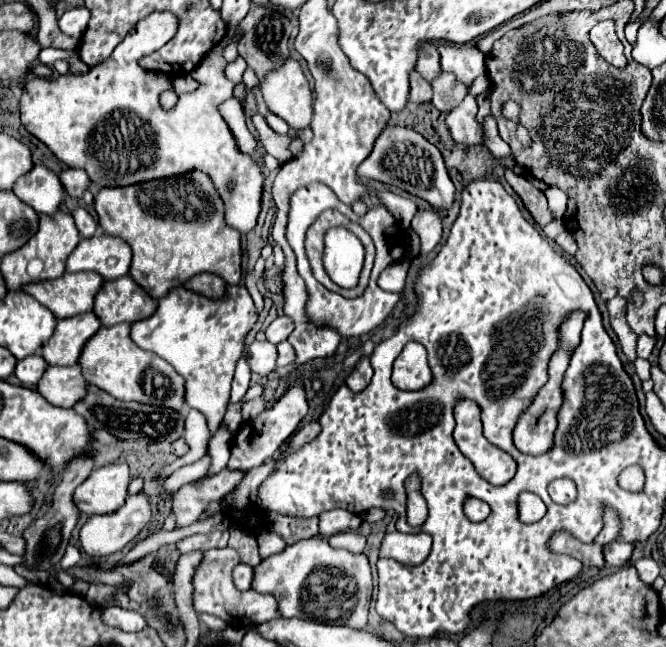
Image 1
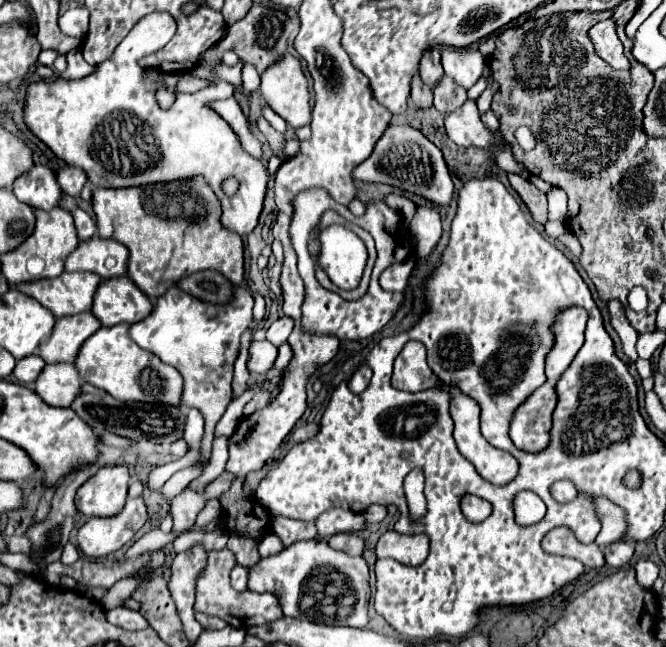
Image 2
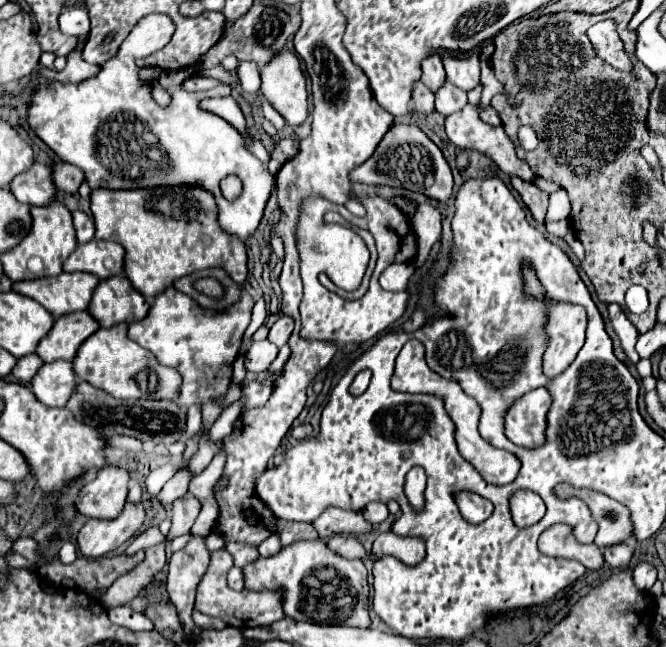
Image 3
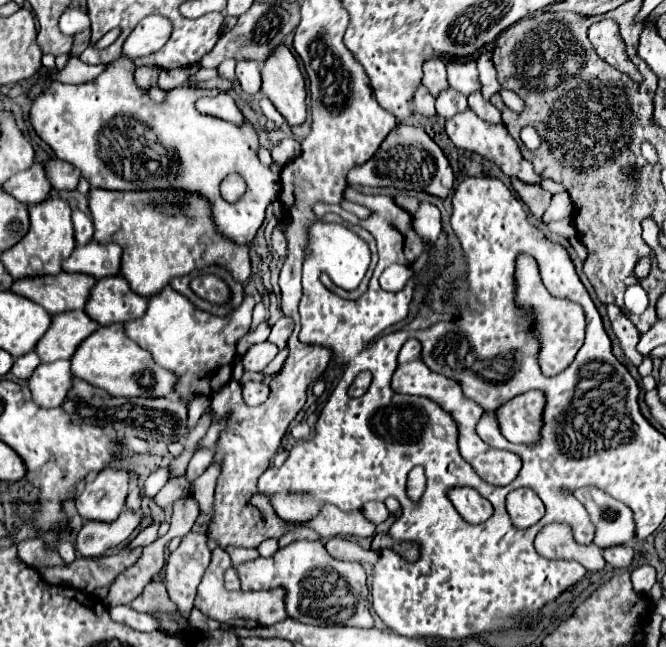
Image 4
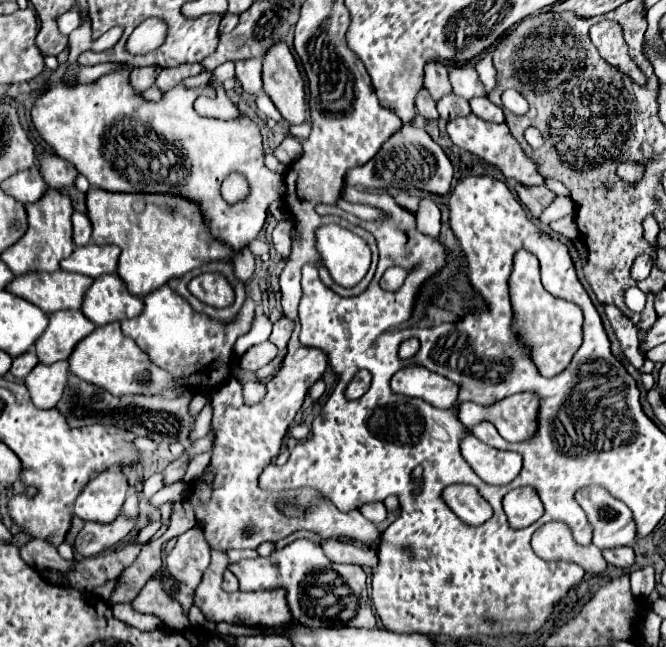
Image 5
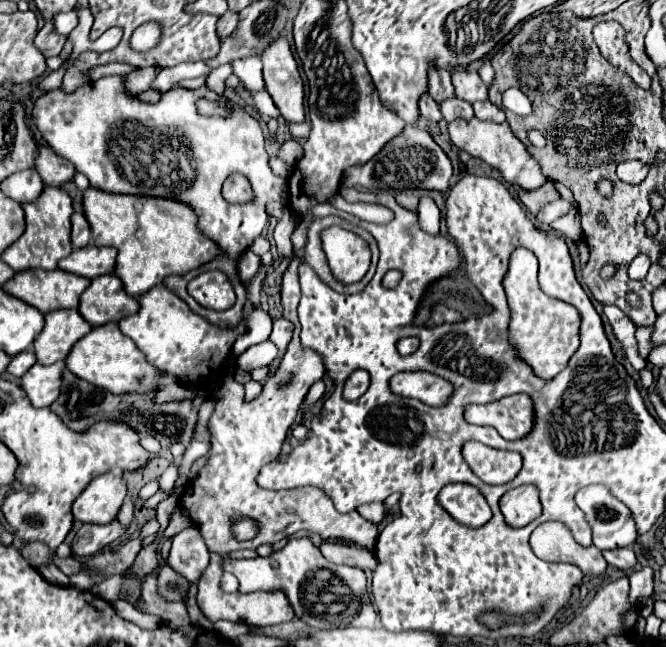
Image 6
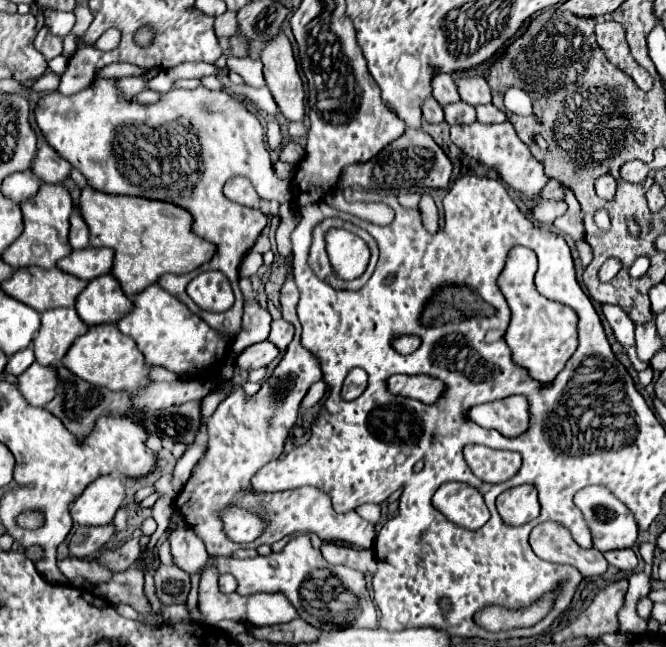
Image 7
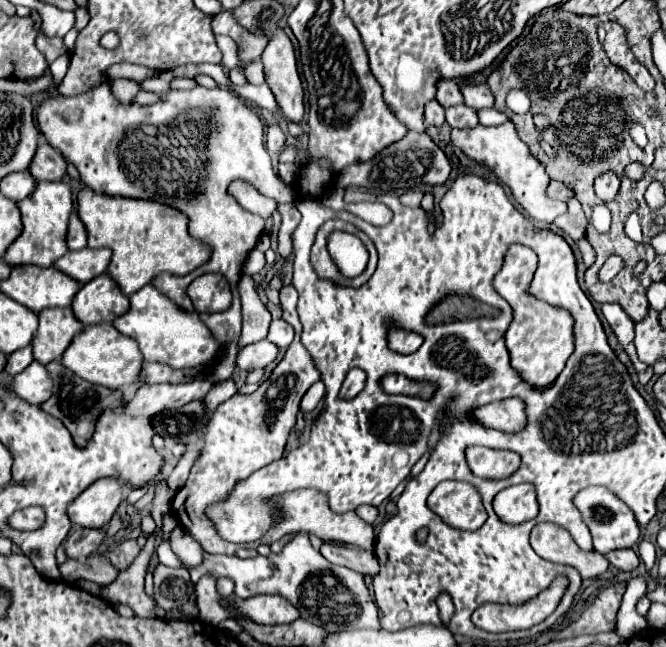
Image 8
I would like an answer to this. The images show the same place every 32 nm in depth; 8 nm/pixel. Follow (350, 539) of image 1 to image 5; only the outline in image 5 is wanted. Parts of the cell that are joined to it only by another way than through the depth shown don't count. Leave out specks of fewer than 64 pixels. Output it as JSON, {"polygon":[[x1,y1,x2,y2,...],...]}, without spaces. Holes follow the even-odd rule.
{"polygon":[[328,540,322,542,322,550,328,556,328,560,336,564,360,564,376,568,378,556,370,548,360,548,354,542,342,542,342,540]]}

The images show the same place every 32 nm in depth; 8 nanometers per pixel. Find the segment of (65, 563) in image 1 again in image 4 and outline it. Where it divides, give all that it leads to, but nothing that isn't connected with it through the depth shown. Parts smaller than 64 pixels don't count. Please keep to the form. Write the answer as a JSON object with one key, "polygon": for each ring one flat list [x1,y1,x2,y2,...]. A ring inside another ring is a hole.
{"polygon":[[63,541,59,544,58,553,60,554,61,558,67,563,71,563,76,559,75,555,75,547,71,542]]}

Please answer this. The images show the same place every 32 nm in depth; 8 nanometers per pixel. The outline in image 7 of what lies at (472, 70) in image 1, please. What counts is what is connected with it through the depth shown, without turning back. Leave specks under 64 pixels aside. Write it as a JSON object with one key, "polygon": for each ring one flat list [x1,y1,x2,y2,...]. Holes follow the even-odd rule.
{"polygon":[[454,76,454,82,458,86,458,92,462,96,462,100,470,106,486,106,492,104,492,94,488,88,488,82,482,76]]}

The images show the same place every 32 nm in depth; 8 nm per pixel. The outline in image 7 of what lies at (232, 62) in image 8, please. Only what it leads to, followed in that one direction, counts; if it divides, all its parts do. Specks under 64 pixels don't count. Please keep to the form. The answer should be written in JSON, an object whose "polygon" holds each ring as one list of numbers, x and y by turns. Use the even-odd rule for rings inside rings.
{"polygon":[[219,37,219,45,226,57,226,65,230,70,238,72,246,84,250,86,264,86,264,76,262,76,262,62,256,58,238,58,231,54,228,44,228,37]]}

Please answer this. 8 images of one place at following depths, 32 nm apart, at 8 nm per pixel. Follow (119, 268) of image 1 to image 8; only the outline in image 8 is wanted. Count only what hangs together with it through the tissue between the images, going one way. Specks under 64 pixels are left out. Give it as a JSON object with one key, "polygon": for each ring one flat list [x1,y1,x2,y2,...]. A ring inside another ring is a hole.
{"polygon":[[82,248,76,252,66,252,62,258,54,262,58,270,78,280,80,284,90,282,92,278,106,272,110,260,108,248]]}

